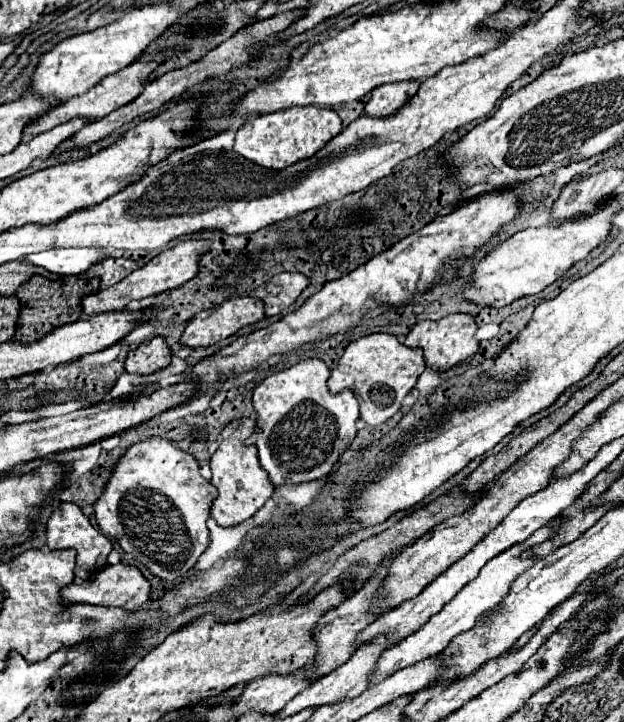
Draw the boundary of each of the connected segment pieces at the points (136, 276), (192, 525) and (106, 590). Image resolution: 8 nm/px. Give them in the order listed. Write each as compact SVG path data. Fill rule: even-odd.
M197 238L197 240L181 240L175 248L169 248L169 250L163 250L159 256L155 256L149 264L145 264L143 268L131 272L131 276L127 276L127 280L121 280L119 284L111 286L111 288L105 288L97 294L91 294L91 296L85 296L81 300L81 306L83 306L83 314L91 316L91 314L101 314L101 312L111 312L111 310L121 310L125 308L131 300L141 300L141 298L149 298L149 296L155 296L155 294L161 294L165 290L173 290L173 288L179 288L181 284L189 282L191 278L195 278L197 270L199 270L199 258L201 258L201 252L205 250L207 246L207 240L203 238Z
M165 438L133 444L115 466L93 510L97 524L123 552L133 554L153 576L173 582L185 576L209 544L209 512L217 488L199 474L197 460Z
M127 564L105 566L99 574L95 574L93 580L87 580L81 584L73 582L65 590L61 590L65 604L83 602L83 604L97 604L97 606L117 606L117 608L127 608L127 610L135 610L141 604L145 604L149 600L149 594L151 594L149 580L135 566L127 566Z

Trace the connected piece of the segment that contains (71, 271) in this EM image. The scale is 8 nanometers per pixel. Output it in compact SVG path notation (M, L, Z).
M55 248L47 252L39 252L35 256L25 256L27 262L47 268L49 272L61 274L61 276L77 276L87 272L93 264L105 260L105 250L95 248Z

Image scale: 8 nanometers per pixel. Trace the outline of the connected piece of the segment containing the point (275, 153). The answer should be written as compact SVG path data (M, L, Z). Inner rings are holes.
M295 106L295 108L261 114L257 118L247 120L237 130L233 150L263 168L283 170L299 160L305 160L317 154L341 130L343 130L343 124L335 110L317 108L317 106Z

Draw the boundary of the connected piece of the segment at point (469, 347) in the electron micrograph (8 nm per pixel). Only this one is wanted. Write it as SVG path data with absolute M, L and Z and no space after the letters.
M451 314L451 316L445 316L437 322L433 322L433 320L419 322L407 334L405 346L407 348L421 348L427 366L435 372L445 372L445 370L451 370L453 366L457 366L459 362L467 360L469 356L473 356L477 352L479 342L475 340L475 332L477 332L477 324L475 324L473 316L469 316L469 314Z

